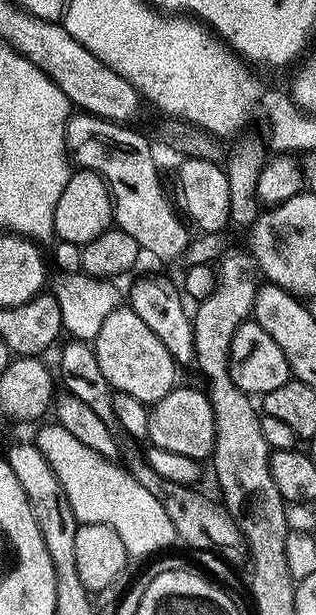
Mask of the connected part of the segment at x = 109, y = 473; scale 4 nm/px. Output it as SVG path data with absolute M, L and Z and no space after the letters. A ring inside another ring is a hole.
M49 423L41 425L43 428L38 432L36 443L48 466L52 466L56 478L60 478L64 494L68 494L68 506L72 506L72 514L76 514L79 524L112 526L116 534L120 534L120 542L124 542L124 550L130 558L150 558L166 550L161 548L175 543L172 521L165 514L161 500L154 498L140 482L136 482L136 478L121 463L103 456L95 448L89 448L74 435L68 434L64 426Z

